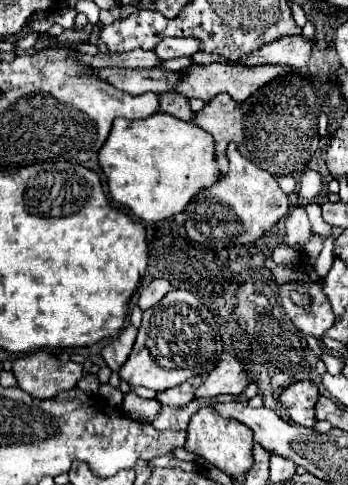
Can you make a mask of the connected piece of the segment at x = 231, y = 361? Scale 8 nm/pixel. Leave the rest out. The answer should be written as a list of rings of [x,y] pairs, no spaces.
[[[224,352],[220,366],[208,374],[206,382],[196,390],[196,398],[216,398],[220,394],[240,394],[252,382],[246,366]]]

